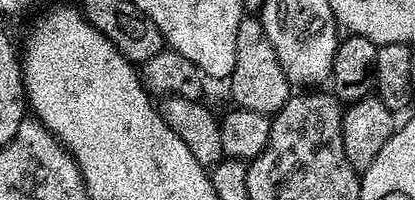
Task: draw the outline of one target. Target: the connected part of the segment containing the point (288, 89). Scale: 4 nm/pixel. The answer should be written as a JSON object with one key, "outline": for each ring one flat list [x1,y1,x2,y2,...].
{"outline":[[245,16,237,28,237,64,233,68,229,79,231,85,231,98,240,110,252,110,268,116,274,116,287,102,293,93,292,83,288,82,281,64,277,60,277,52,273,52,273,44,269,36,265,36,262,21,255,16]]}

